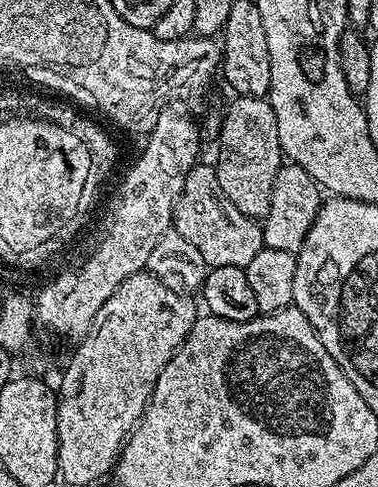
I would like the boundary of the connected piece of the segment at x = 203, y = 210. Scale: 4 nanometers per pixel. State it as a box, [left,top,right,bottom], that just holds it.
[172,162,264,268]

